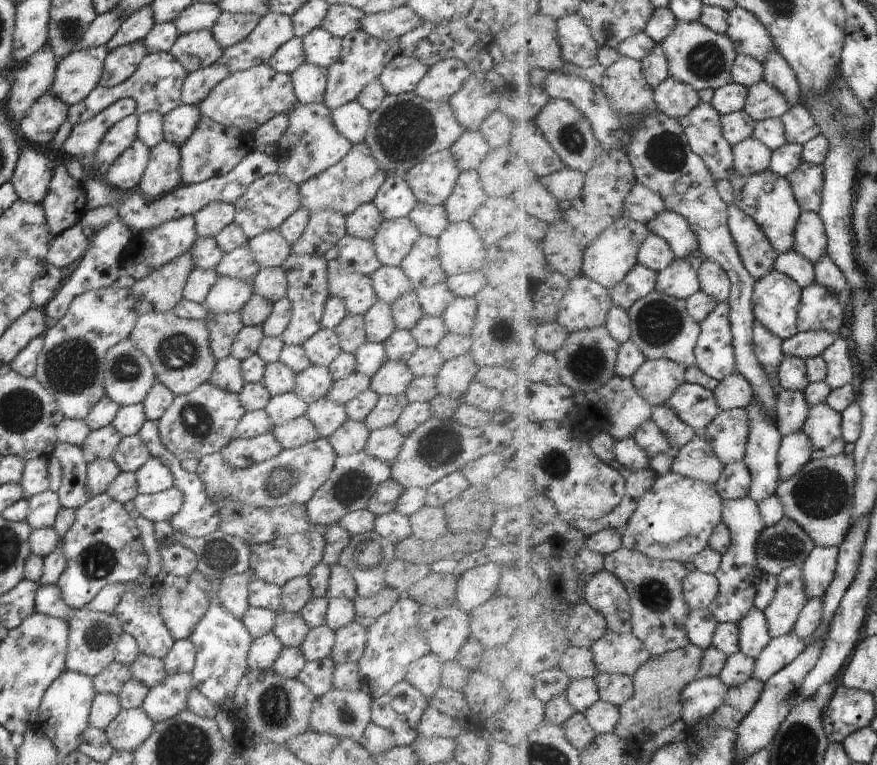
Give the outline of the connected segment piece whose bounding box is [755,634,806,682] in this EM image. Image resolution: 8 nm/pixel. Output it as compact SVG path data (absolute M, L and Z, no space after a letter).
M796 634L773 638L767 650L757 659L756 678L768 682L790 666L805 651L806 641Z

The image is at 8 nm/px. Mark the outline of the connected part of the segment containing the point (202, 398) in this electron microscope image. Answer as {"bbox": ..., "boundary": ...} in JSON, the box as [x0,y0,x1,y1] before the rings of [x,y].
{"bbox":[157,382,244,461],"boundary":[[[204,382],[196,390],[174,397],[172,404],[157,421],[160,442],[180,460],[199,461],[203,456],[219,453],[236,438],[236,427],[244,413],[239,394],[226,392],[212,382]]]}

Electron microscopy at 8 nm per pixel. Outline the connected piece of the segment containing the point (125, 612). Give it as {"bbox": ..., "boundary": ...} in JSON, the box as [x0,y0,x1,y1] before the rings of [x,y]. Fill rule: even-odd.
{"bbox":[113,572,175,659],"boundary":[[[144,572],[135,581],[125,583],[126,590],[113,614],[120,620],[123,632],[130,634],[136,640],[140,653],[163,659],[170,652],[175,640],[160,618],[158,579],[159,577],[150,578]]]}

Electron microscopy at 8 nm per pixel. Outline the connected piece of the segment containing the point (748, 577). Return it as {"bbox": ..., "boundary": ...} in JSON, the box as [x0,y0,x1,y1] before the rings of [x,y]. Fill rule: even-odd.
{"bbox":[711,497,767,624],"boundary":[[[746,497],[743,499],[724,500],[724,521],[730,526],[734,542],[732,543],[732,550],[724,555],[724,562],[716,576],[720,581],[720,594],[713,602],[711,611],[719,618],[721,623],[732,622],[740,624],[744,617],[748,616],[754,608],[757,608],[757,594],[759,590],[760,580],[764,578],[764,570],[759,567],[758,556],[758,538],[762,536],[762,532],[766,530],[767,526],[764,522],[760,505],[752,498]]]}

